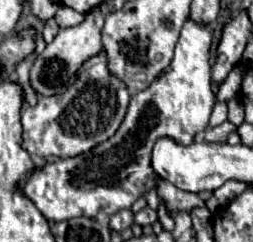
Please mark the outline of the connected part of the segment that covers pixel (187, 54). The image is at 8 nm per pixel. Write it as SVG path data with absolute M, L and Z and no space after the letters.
M189 17L181 29L169 67L161 71L163 75L159 75L145 91L131 97L127 115L113 137L83 155L35 169L29 179L19 185L21 193L35 203L49 223L81 215L93 219L97 213L113 215L119 209L131 207L145 193L145 185L151 187L157 179L151 169L151 147L155 139L171 135L175 141L189 145L195 133L209 125L215 105L209 63L211 43L213 31L209 25L197 23Z

